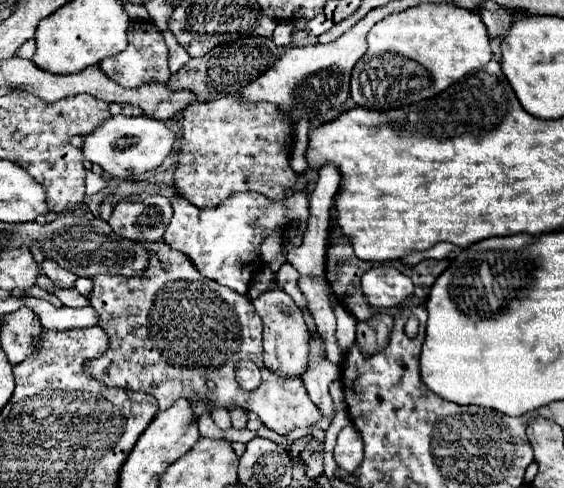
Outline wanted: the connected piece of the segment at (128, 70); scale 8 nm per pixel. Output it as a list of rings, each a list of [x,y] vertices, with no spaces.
[[[130,22],[130,26],[128,26],[128,48],[120,54],[104,58],[98,66],[108,78],[112,78],[122,88],[138,88],[138,86],[144,86],[148,82],[166,84],[170,78],[168,48],[166,48],[162,32],[152,22]]]

